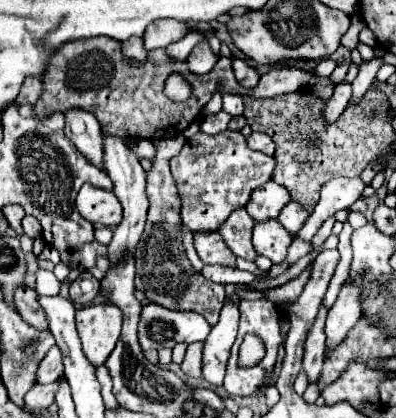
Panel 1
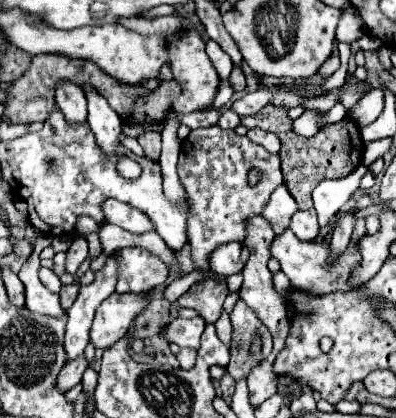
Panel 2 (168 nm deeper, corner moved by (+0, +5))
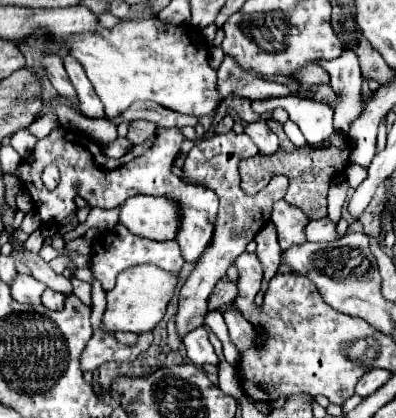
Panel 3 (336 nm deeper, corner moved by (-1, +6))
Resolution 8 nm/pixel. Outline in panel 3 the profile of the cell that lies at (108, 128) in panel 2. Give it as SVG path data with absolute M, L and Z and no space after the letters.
M66 55L64 57L64 67L68 71L68 77L76 89L78 101L80 101L80 109L86 117L104 117L104 109L102 109L102 101L98 99L94 87L90 85L90 79L86 77L82 65L78 61L74 61L74 57Z

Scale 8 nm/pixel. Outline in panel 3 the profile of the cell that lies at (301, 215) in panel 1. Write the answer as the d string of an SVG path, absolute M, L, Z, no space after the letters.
M324 217L324 219L316 219L316 221L308 223L306 237L308 237L308 241L322 243L322 241L336 241L342 235L338 235L336 225L328 217Z

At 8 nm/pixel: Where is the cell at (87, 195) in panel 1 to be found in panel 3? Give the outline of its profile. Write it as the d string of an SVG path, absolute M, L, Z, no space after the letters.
M136 195L122 203L120 223L138 237L154 241L176 239L182 217L178 215L178 203L166 197Z

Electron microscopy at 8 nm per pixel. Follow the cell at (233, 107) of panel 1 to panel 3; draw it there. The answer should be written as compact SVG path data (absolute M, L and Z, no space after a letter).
M292 95L252 101L252 109L258 115L268 113L278 107L284 107L290 113L290 119L300 127L306 141L312 145L328 139L334 133L334 127L332 127L334 111L330 105L324 105L318 101L306 101Z

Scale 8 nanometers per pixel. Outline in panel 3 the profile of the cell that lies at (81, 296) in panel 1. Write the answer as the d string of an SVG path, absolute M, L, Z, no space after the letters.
M46 289L46 291L42 293L42 305L44 305L44 307L48 307L48 309L60 311L60 309L64 307L64 301L66 301L66 297L64 297L62 293L52 291L52 289Z

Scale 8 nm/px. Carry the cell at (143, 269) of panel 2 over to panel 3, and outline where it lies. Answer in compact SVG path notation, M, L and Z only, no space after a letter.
M118 223L114 229L100 233L94 243L92 243L92 253L90 253L90 269L94 273L94 277L100 281L104 291L110 291L114 287L116 275L122 269L140 265L140 263L154 263L166 271L180 271L184 265L182 253L178 249L176 241L150 241L150 239L140 239L136 235L132 235L122 223Z

